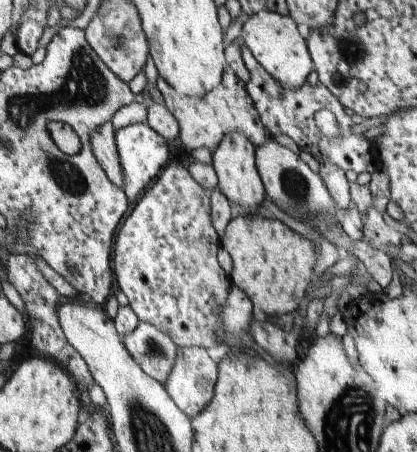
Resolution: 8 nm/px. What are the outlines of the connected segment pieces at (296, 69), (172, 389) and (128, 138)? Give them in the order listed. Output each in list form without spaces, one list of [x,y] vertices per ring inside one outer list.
[[[263,11],[246,17],[242,26],[240,36],[241,43],[245,44],[254,58],[284,87],[294,90],[300,88],[307,82],[308,74],[314,68],[306,39],[298,32],[295,19],[290,14],[280,14],[278,12]]]
[[[178,347],[176,362],[174,362],[174,366],[163,385],[167,387],[171,397],[175,399],[176,406],[179,406],[182,412],[194,417],[211,404],[212,392],[215,392],[214,384],[218,384],[216,376],[219,376],[219,368],[216,368],[216,362],[208,356],[204,347]]]
[[[147,122],[134,123],[115,130],[114,138],[116,138],[118,158],[120,158],[122,172],[124,173],[124,186],[122,189],[130,202],[138,202],[140,194],[144,192],[142,188],[150,186],[150,182],[153,182],[158,174],[167,168],[170,150],[168,150],[164,138],[154,132]]]

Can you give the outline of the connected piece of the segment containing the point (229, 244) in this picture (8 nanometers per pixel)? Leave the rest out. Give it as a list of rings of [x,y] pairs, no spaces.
[[[240,213],[232,218],[227,223],[223,237],[224,250],[232,256],[232,282],[235,282],[236,288],[250,295],[255,307],[268,316],[294,312],[313,283],[310,278],[312,278],[312,268],[316,264],[316,250],[312,250],[312,242],[286,224],[265,218],[260,213]]]

